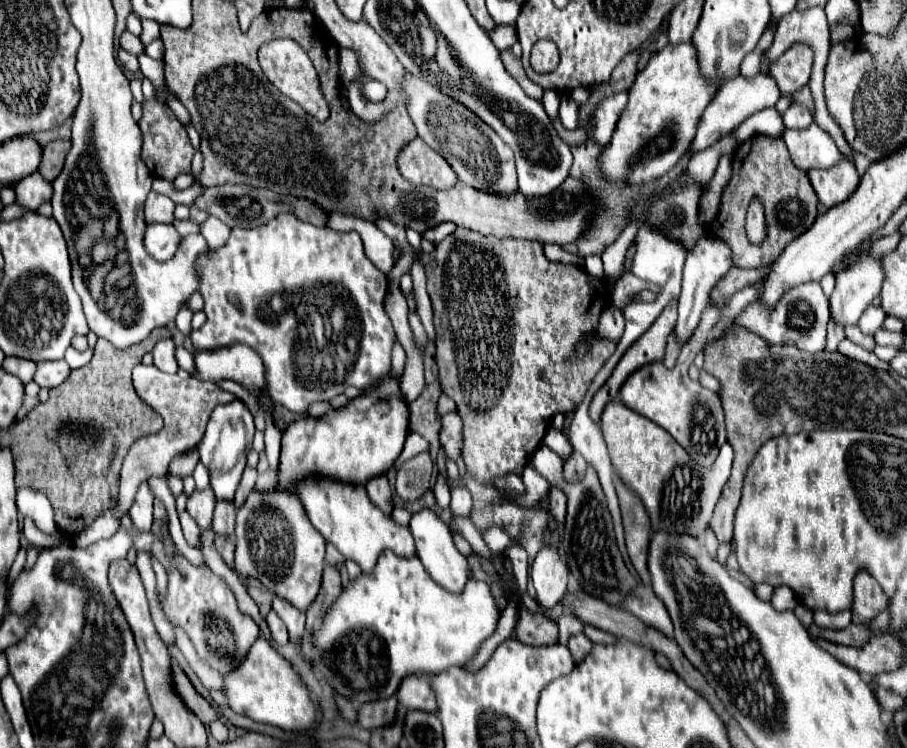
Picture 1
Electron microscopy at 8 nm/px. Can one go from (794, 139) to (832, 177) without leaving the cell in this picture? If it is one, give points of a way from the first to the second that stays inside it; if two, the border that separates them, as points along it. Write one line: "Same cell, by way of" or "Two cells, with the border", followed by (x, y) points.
Two cells, with the border (806, 171), (812, 170), (813, 168), (831, 168), (831, 166), (837, 164), (839, 160), (842, 160), (842, 157)

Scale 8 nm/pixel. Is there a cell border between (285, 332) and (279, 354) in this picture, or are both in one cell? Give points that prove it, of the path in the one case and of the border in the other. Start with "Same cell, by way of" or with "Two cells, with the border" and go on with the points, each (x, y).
Same cell, by way of (280, 343)

